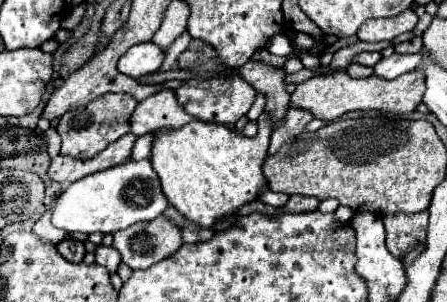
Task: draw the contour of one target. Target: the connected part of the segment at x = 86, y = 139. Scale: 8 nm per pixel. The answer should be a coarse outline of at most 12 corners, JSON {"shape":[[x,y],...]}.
{"shape":[[94,98],[56,126],[60,154],[86,160],[130,132],[136,100]]}

